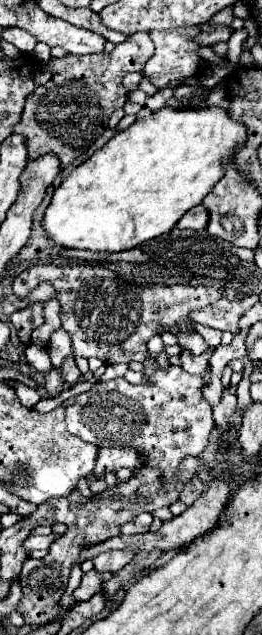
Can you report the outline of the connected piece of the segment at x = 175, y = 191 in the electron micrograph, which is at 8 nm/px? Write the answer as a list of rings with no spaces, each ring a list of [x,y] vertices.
[[[163,108],[153,112],[149,118],[131,124],[123,132],[117,132],[101,150],[77,166],[55,188],[41,228],[49,240],[63,248],[85,248],[95,252],[123,252],[135,248],[155,236],[169,232],[187,210],[201,204],[201,200],[223,176],[221,160],[233,156],[235,148],[243,144],[243,136],[245,128],[239,122],[229,120],[229,114],[223,108]]]

